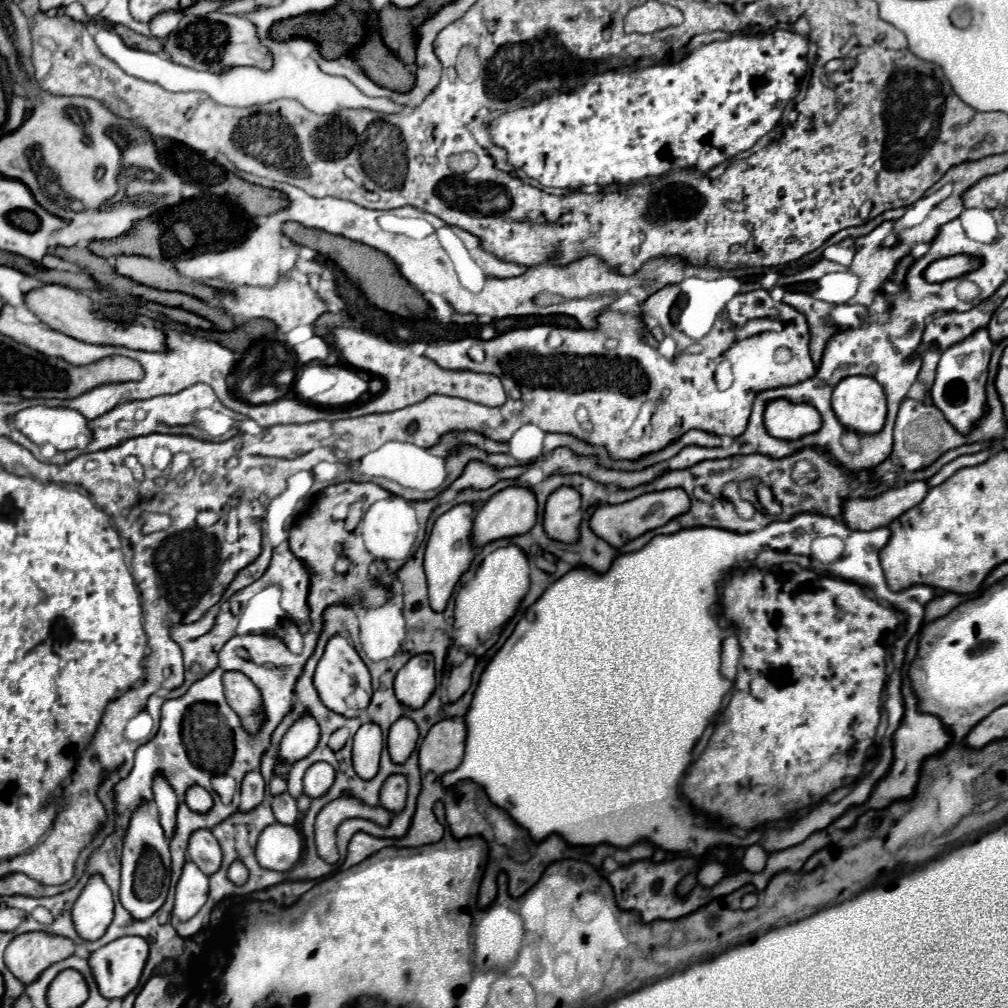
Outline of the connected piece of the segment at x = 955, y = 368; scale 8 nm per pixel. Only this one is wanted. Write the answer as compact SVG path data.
M982 327L982 329L976 329L976 333L972 333L964 341L952 345L938 363L936 381L932 385L930 395L934 405L960 433L968 433L984 413L984 401L986 401L984 387L988 377L990 353L992 353L992 339L988 335L988 329Z

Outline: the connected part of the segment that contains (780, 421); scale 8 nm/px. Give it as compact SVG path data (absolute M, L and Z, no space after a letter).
M772 399L764 409L764 425L772 437L790 441L816 433L822 425L822 417L816 407L808 403Z

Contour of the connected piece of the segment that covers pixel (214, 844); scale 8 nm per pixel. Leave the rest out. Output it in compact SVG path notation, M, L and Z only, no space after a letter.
M198 829L188 841L188 859L194 861L206 875L220 869L222 851L216 837L208 829Z

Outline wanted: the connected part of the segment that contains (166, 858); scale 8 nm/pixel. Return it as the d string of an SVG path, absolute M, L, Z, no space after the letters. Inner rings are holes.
M140 801L130 817L130 825L126 829L124 839L124 855L122 855L122 885L120 885L120 901L132 913L134 919L148 919L154 915L168 893L170 885L170 849L164 829L160 827L158 817L150 813L150 803Z

